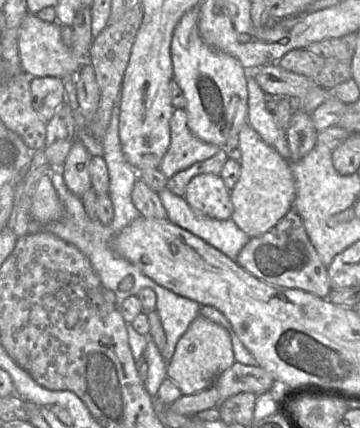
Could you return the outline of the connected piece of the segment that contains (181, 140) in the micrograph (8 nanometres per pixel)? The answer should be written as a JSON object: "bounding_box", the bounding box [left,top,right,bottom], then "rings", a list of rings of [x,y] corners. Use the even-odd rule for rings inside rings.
{"bounding_box":[159,108,221,178],"rings":[[[175,108],[170,118],[170,144],[159,169],[166,178],[189,168],[194,163],[214,156],[221,147],[206,143],[196,137],[188,127],[187,113]]]}

